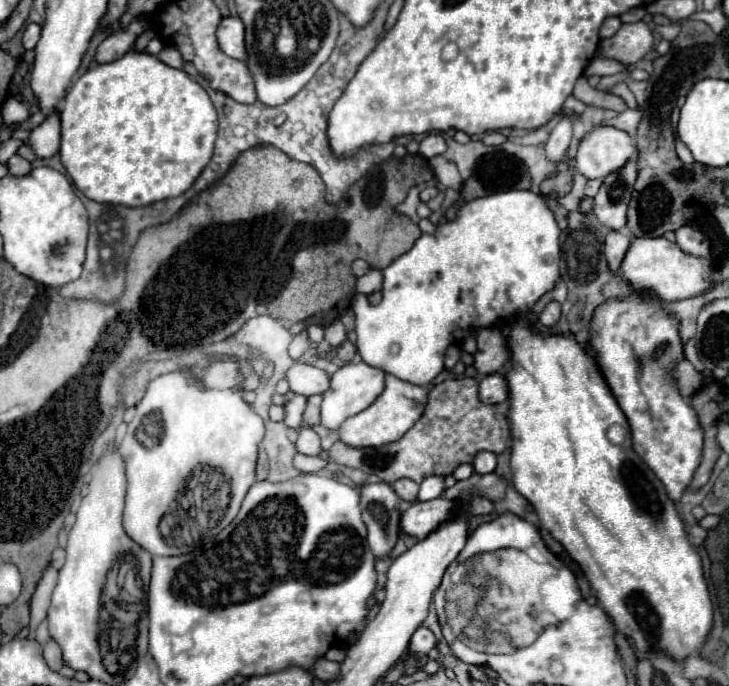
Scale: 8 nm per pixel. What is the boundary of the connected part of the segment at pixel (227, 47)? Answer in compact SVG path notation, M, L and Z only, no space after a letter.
M225 17L217 27L217 43L223 53L245 61L245 35L239 17Z

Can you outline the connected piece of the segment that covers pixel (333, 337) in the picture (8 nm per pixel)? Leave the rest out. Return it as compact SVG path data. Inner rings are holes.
M335 321L329 327L325 327L325 341L331 347L339 347L345 341L345 337L347 337L347 333L345 333L345 325L341 321Z

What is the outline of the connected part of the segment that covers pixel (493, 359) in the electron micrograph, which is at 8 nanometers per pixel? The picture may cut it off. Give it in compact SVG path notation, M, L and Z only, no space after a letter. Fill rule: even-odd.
M481 329L477 335L477 349L475 369L483 375L497 373L511 357L507 339L499 329Z

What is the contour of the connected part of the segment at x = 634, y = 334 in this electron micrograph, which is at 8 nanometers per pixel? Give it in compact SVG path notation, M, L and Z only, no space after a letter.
M633 291L623 301L607 301L597 307L597 313L591 323L591 339L589 343L597 351L597 365L605 375L607 385L611 387L621 411L625 413L630 428L632 447L635 453L647 463L649 469L657 475L657 479L667 487L667 495L679 503L681 495L689 487L693 473L701 461L701 445L703 431L697 421L695 409L687 405L687 401L679 395L671 381L671 367L683 357L683 343L677 331L677 321L659 309L659 301L649 297L647 293Z

